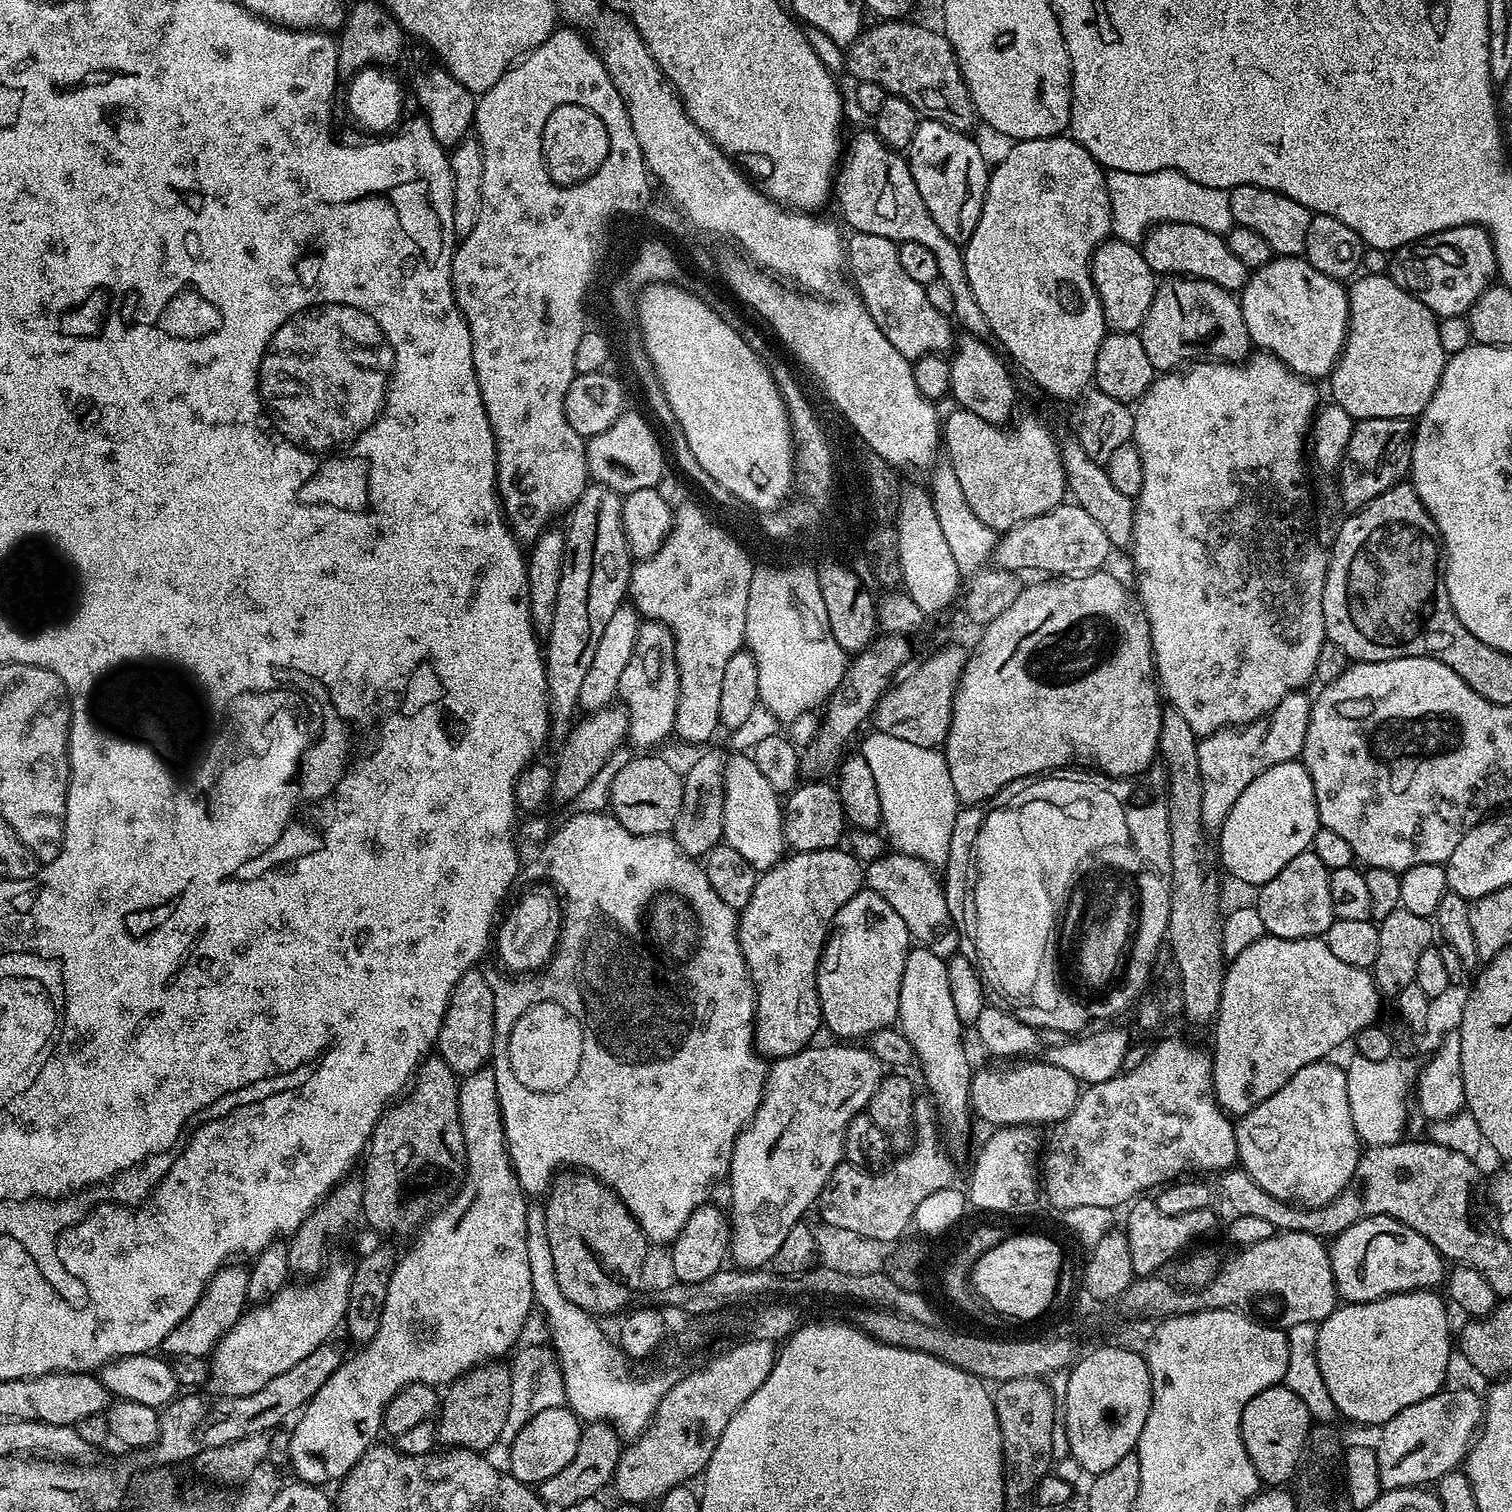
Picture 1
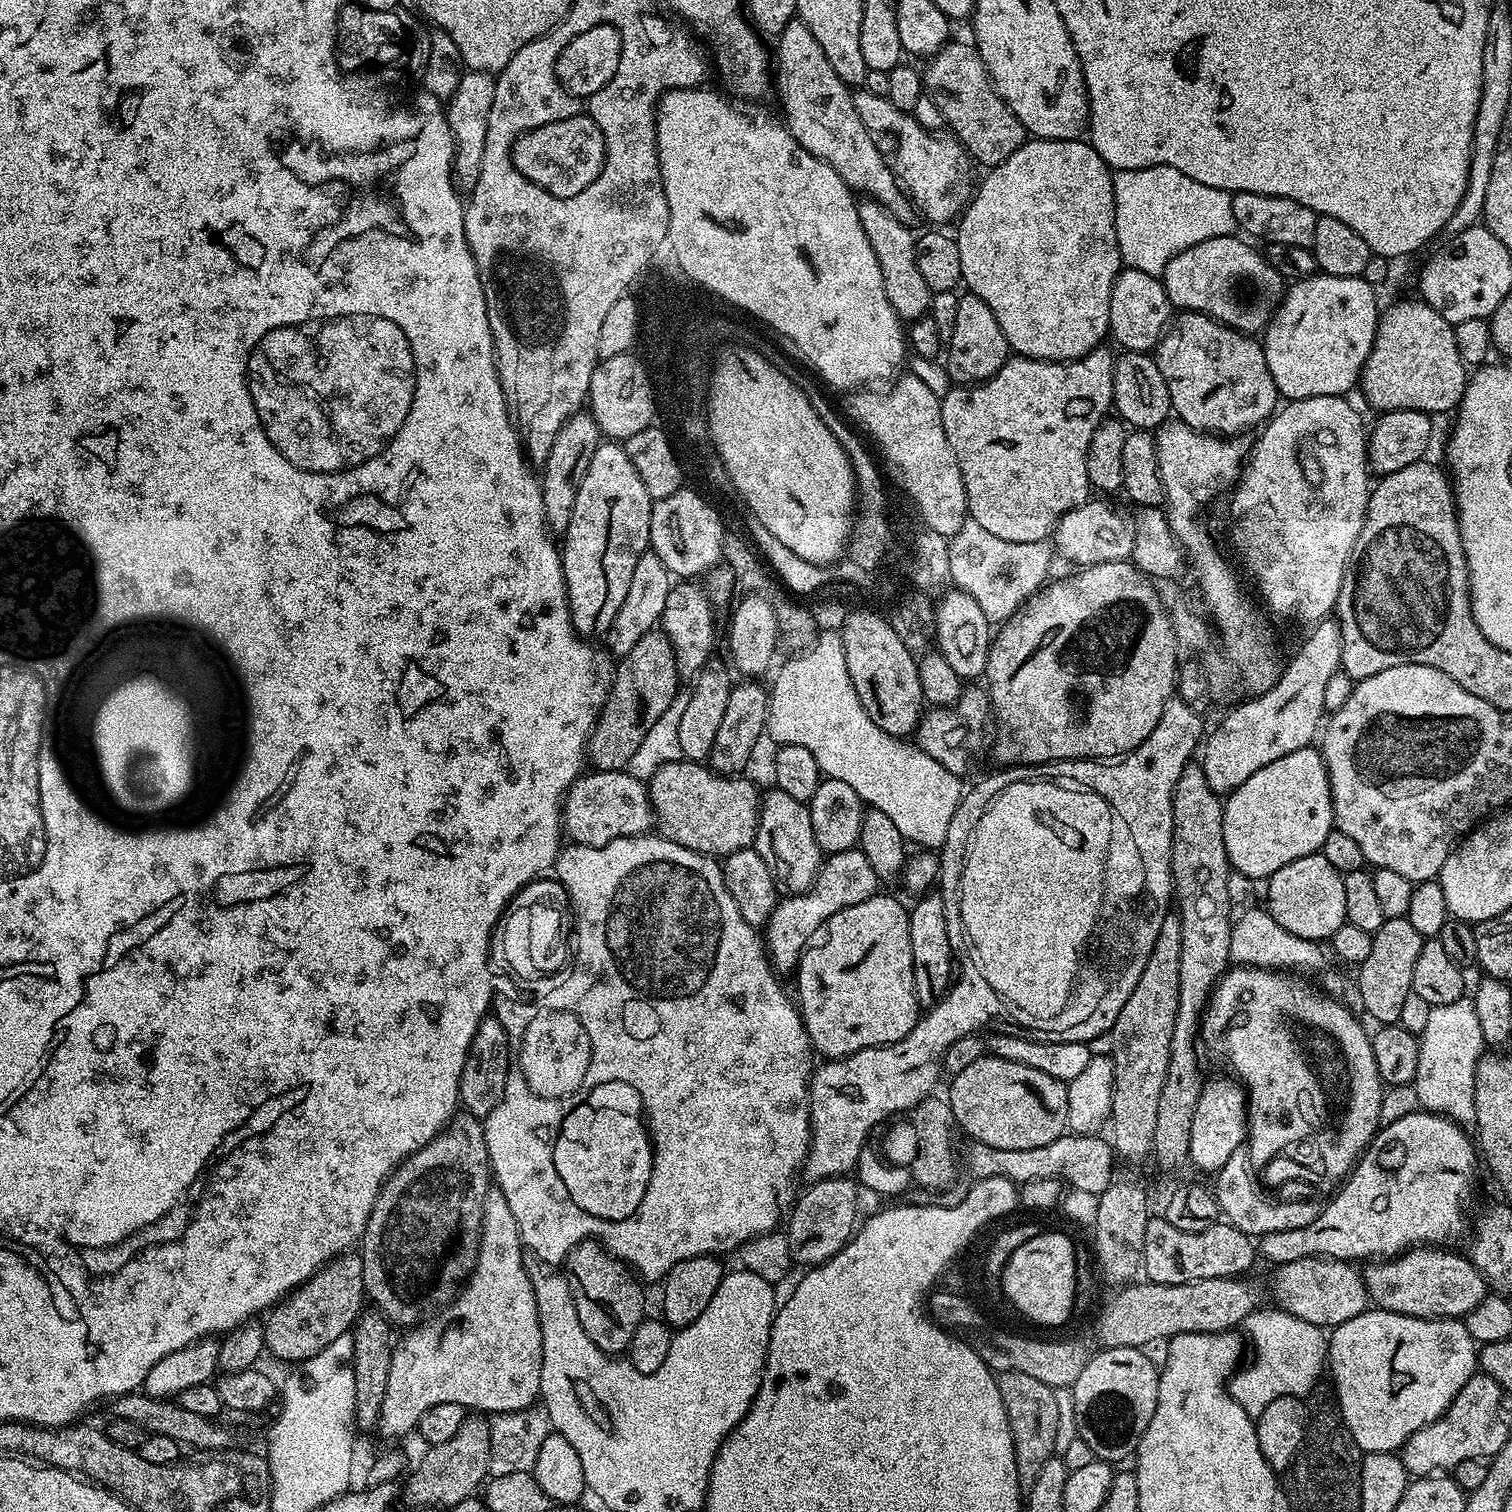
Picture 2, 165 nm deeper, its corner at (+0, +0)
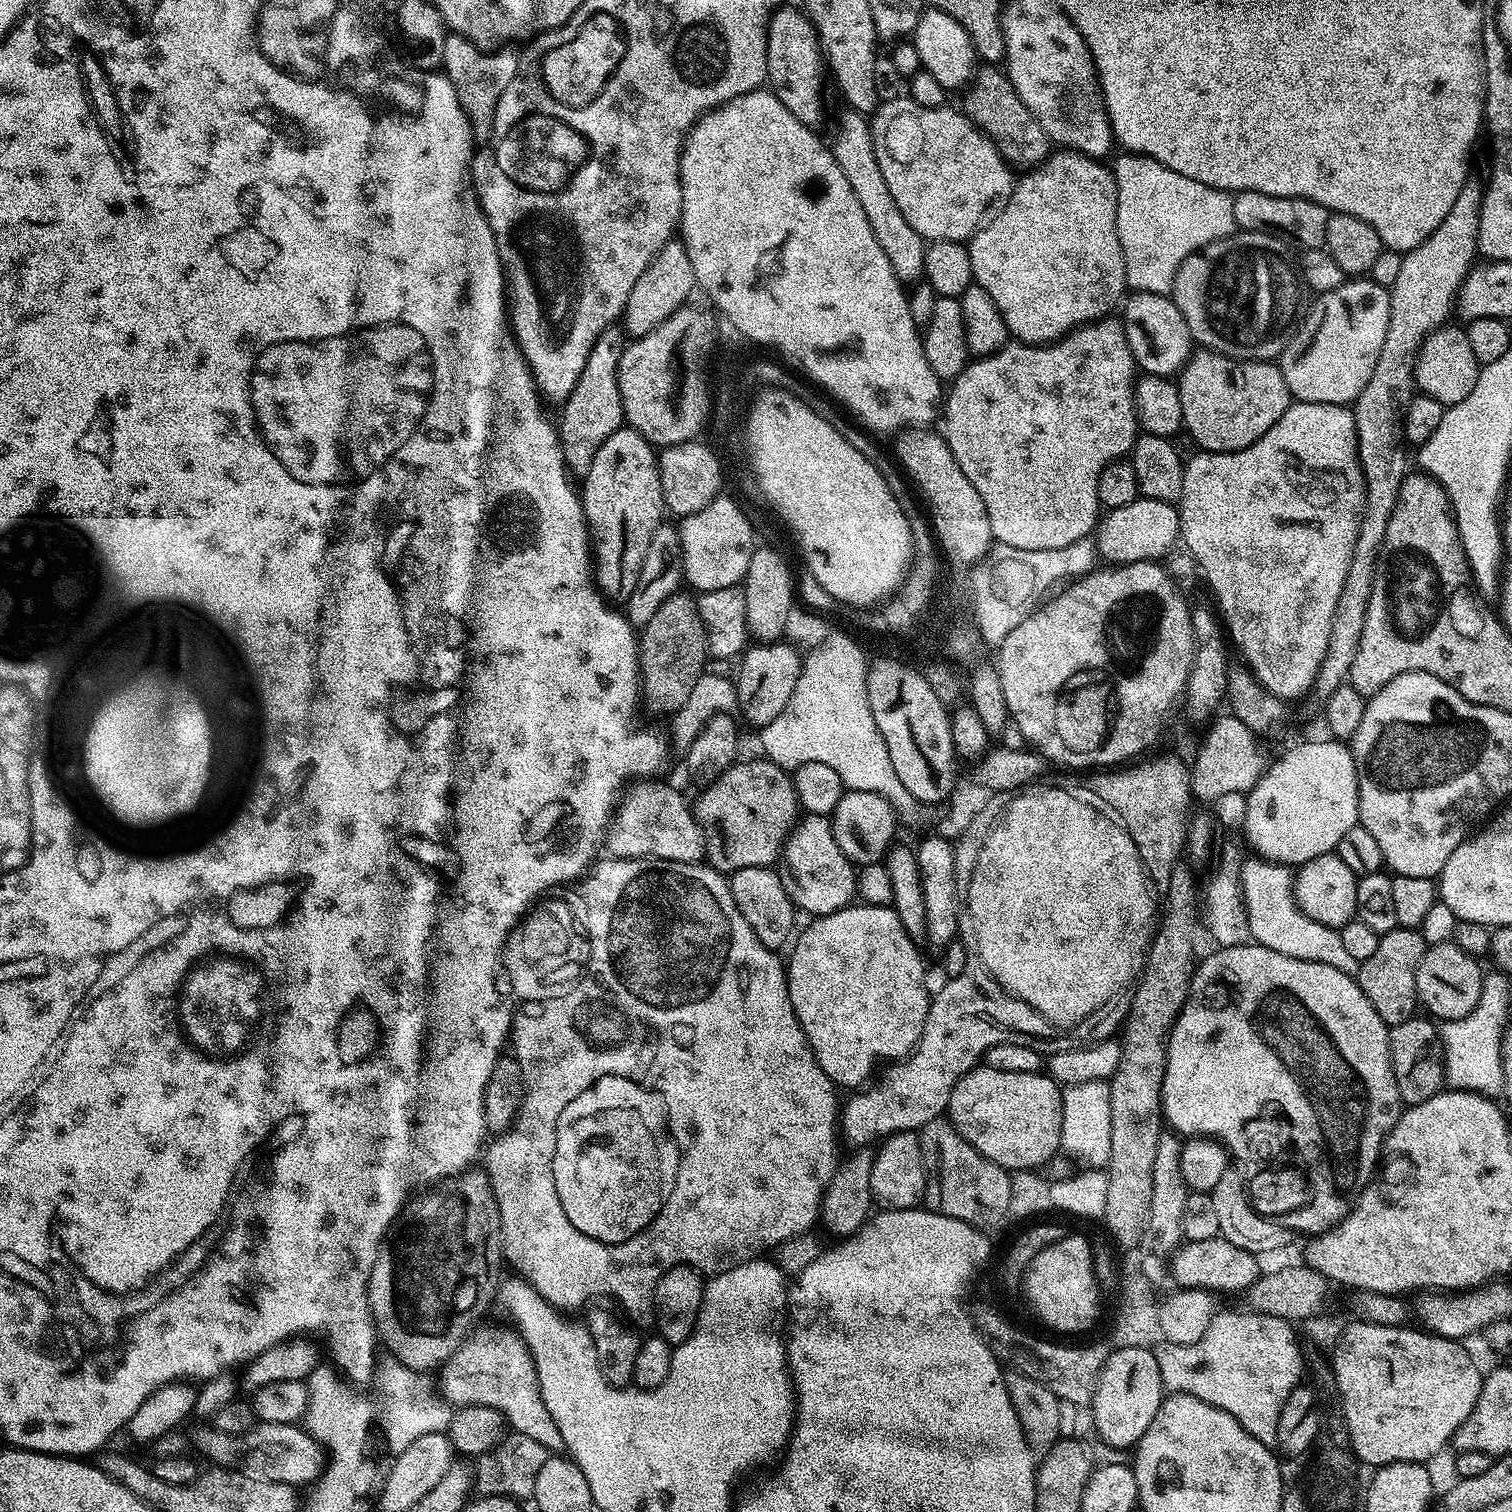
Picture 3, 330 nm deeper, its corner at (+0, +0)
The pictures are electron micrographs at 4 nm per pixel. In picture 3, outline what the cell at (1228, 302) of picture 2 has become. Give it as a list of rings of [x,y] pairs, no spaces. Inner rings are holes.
[[[1237,230],[1185,258],[1174,278],[1170,295],[1178,310],[1182,310],[1182,318],[1186,318],[1193,341],[1201,349],[1221,352],[1232,360],[1272,362],[1284,355],[1308,314],[1310,300],[1310,289],[1288,248],[1289,245],[1278,236]]]

